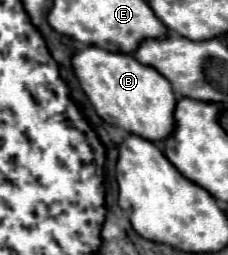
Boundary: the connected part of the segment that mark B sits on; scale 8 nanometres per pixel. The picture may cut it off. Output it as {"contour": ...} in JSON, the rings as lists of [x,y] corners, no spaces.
{"contour":[[[86,47],[78,51],[72,59],[72,67],[96,113],[106,123],[148,141],[164,141],[172,135],[176,123],[176,95],[170,81],[166,81],[166,77],[162,77],[156,69],[142,65],[132,55],[110,53],[100,47]]]}

